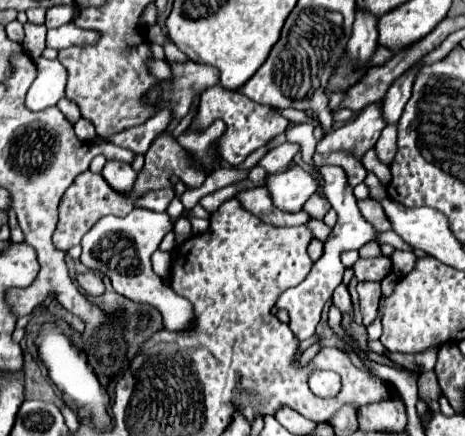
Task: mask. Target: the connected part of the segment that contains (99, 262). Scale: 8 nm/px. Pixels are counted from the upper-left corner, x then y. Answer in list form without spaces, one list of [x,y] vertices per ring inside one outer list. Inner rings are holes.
[[[141,207],[133,209],[127,217],[107,215],[97,221],[91,231],[81,239],[81,263],[87,269],[101,271],[103,275],[107,275],[119,295],[159,309],[165,327],[169,327],[171,331],[185,331],[193,321],[193,305],[173,293],[171,287],[163,287],[161,279],[151,269],[151,255],[171,229],[173,221],[167,213],[157,213]]]

